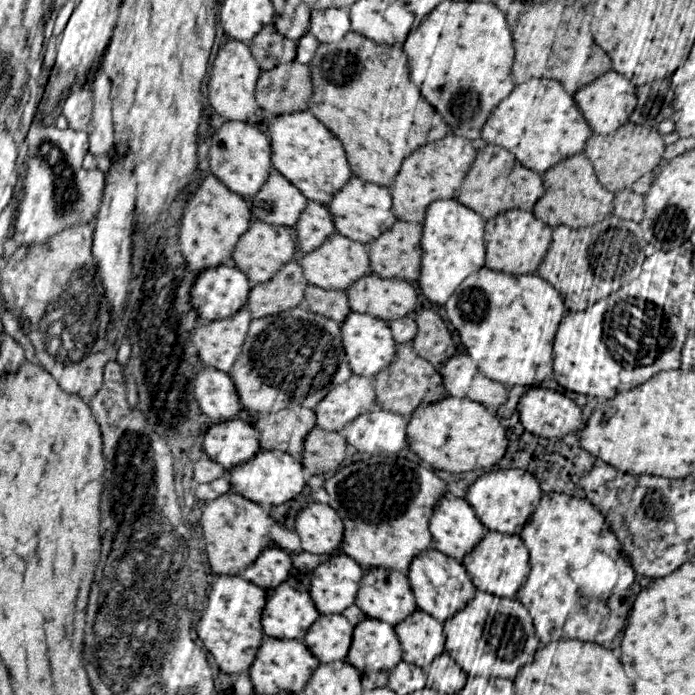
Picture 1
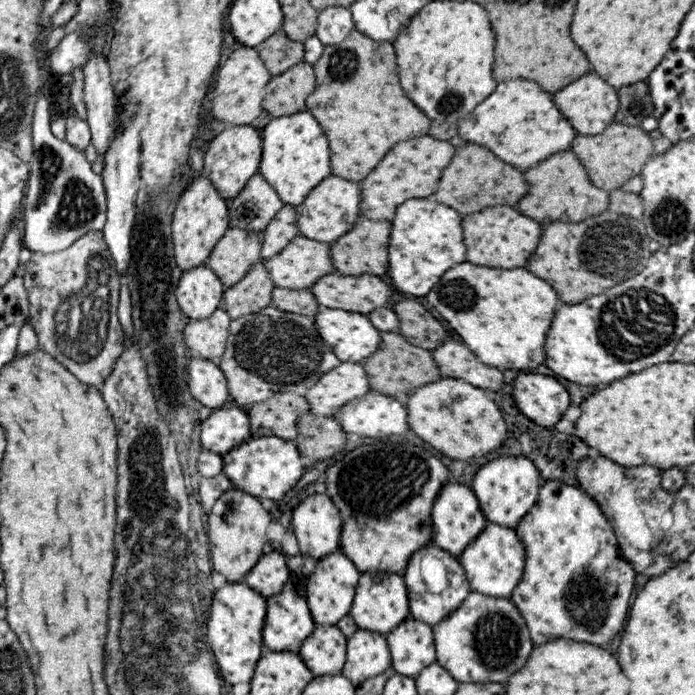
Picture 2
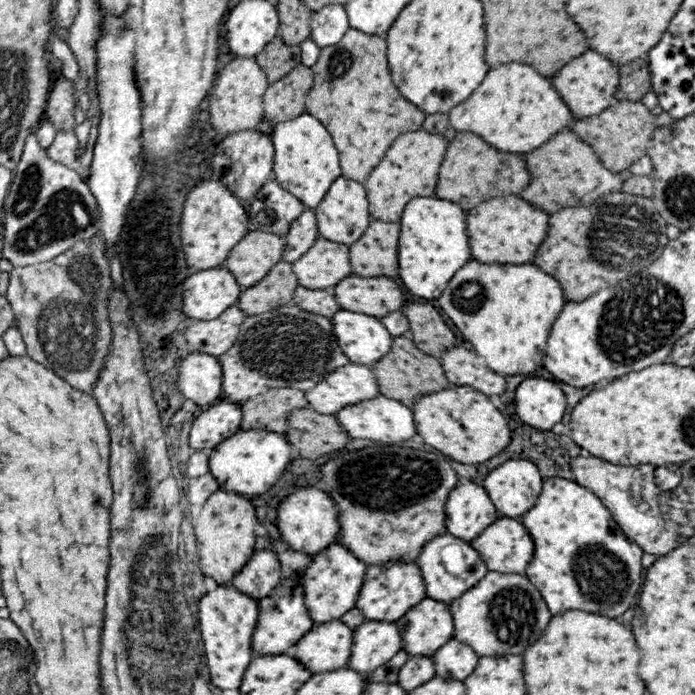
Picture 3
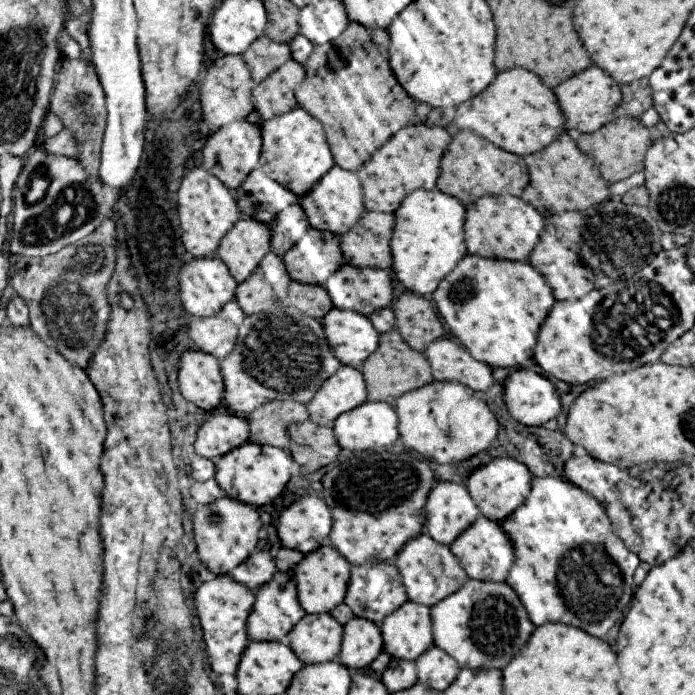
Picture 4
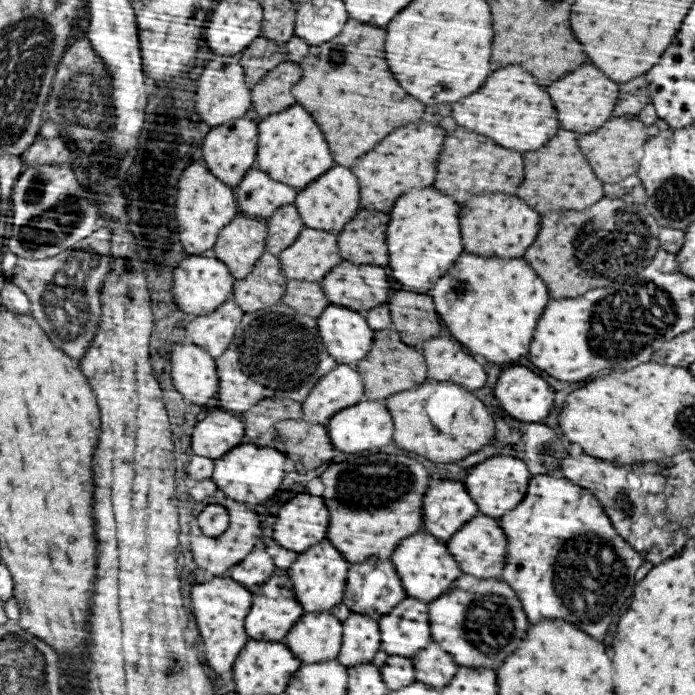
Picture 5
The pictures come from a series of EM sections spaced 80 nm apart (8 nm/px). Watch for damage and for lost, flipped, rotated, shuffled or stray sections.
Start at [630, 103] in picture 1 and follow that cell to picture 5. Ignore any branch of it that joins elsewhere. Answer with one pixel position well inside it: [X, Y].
[585, 99]

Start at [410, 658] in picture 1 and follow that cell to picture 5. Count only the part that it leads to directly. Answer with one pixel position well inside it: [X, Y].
[404, 630]

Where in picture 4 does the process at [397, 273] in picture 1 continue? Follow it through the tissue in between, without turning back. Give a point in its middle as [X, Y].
[366, 244]

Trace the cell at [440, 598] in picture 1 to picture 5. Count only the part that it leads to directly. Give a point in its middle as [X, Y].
[426, 569]

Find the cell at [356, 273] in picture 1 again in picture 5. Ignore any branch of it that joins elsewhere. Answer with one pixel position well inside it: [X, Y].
[314, 253]

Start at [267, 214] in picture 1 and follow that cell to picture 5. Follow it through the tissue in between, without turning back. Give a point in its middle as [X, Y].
[258, 196]

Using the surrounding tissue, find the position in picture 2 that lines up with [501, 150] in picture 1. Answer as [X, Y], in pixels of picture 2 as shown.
[487, 150]

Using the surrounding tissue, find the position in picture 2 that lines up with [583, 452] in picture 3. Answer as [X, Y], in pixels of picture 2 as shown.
[587, 450]

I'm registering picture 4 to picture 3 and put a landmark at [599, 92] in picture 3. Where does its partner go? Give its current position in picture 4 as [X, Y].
[605, 108]

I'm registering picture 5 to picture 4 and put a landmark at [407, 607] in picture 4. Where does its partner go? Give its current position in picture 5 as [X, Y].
[407, 607]

